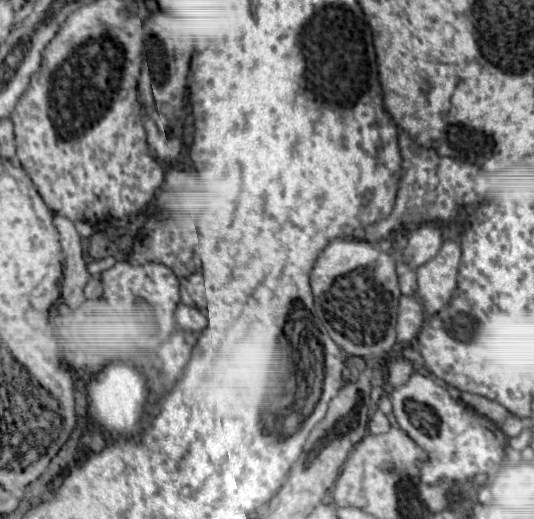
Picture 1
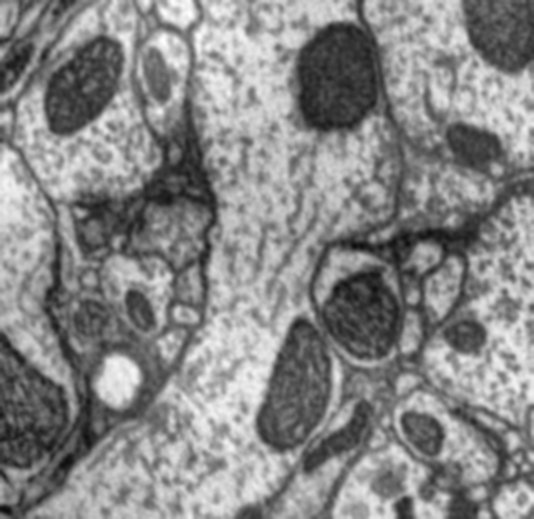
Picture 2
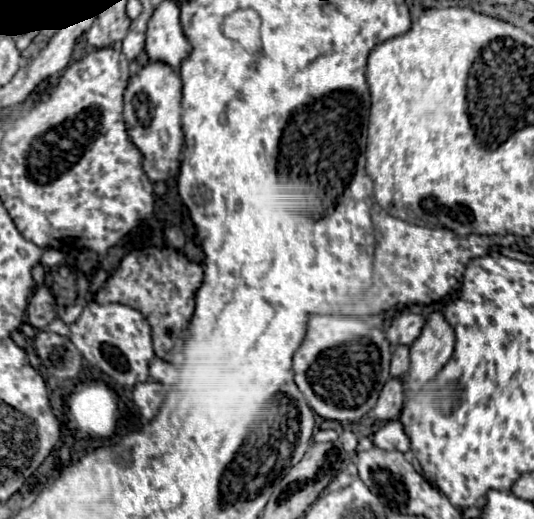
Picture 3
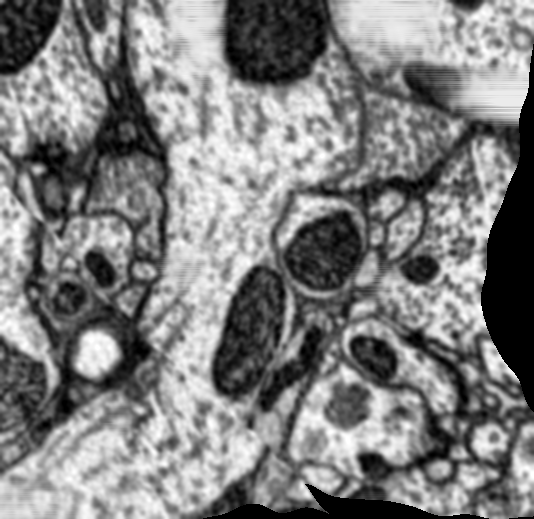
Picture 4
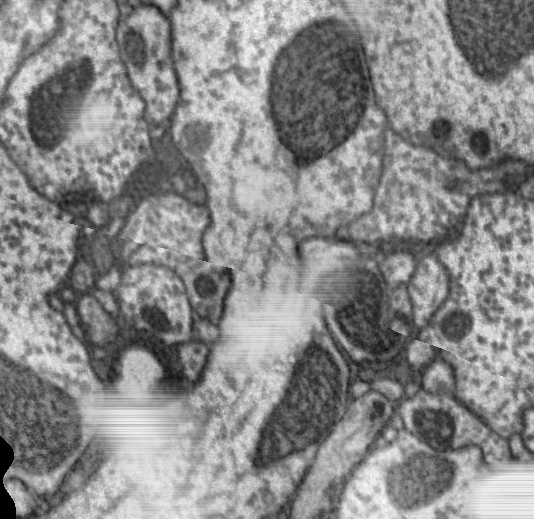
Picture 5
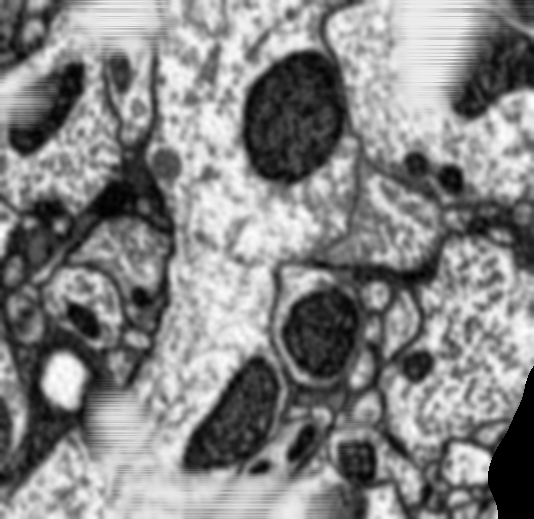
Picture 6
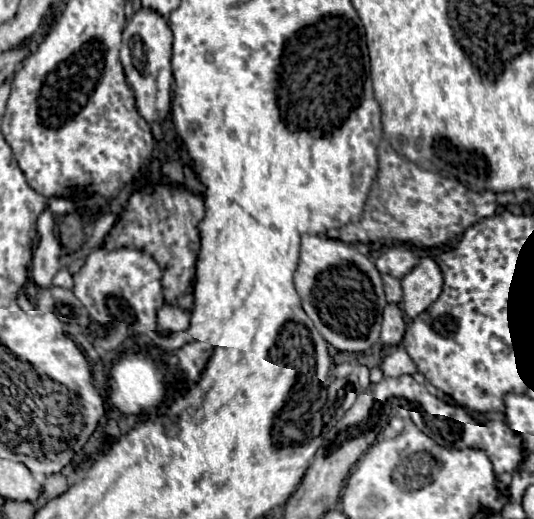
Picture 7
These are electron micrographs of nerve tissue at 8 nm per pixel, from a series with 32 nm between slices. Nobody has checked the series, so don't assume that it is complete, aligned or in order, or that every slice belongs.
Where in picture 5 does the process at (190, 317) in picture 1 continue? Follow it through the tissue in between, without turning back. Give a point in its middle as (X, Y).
(205, 330)

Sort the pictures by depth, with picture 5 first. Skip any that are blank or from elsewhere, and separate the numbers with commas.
5, 6, 3, 7, 4, 2, 1

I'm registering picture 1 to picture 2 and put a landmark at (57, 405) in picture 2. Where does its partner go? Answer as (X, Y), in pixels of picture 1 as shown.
(56, 413)

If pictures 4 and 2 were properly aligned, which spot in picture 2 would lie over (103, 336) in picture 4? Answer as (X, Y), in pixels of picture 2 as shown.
(126, 361)

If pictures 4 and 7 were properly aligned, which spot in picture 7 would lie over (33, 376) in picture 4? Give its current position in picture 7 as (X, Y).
(70, 404)

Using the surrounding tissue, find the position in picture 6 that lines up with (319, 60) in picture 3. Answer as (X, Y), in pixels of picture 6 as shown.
(276, 27)

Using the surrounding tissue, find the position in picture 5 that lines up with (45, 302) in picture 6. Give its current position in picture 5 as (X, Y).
(116, 305)

